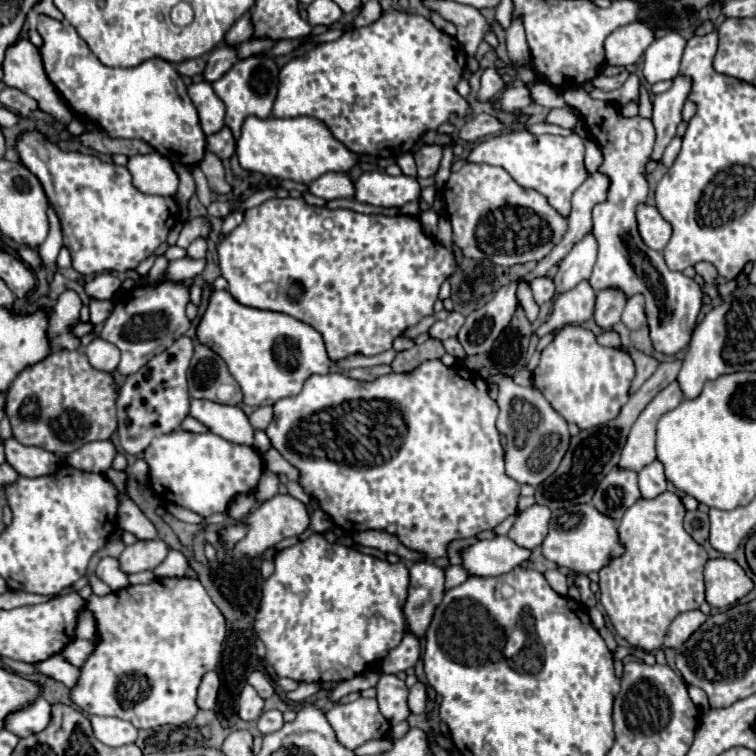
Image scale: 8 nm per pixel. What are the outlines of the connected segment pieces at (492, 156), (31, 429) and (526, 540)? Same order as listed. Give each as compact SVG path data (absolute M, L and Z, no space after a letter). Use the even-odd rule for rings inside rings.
M528 131L494 135L488 141L478 143L470 155L468 163L488 163L506 169L512 179L528 189L536 189L548 197L552 207L556 207L562 215L570 213L570 197L572 193L586 181L584 169L584 141L574 131L568 137L562 135L532 135Z
M58 349L14 379L6 395L6 415L18 443L68 455L90 441L110 439L116 431L116 399L118 385L110 373L94 369L82 349Z
M532 505L528 507L518 521L514 523L514 527L510 529L508 537L512 541L516 541L522 547L534 549L540 547L548 535L548 525L552 519L552 511L546 505Z

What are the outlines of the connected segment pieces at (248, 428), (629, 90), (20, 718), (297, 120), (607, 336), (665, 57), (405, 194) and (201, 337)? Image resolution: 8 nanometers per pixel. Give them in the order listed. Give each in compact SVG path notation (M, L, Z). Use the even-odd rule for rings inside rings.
M192 399L190 415L202 421L212 433L242 445L252 445L254 429L250 421L246 421L246 413L238 405L222 405L212 403L208 399Z
M630 73L630 77L626 79L626 83L610 93L604 93L600 89L592 89L590 95L594 99L612 99L612 103L616 103L618 107L622 107L628 101L638 101L638 87L640 87L640 79L636 77L636 73Z
M40 697L32 707L24 707L24 711L16 711L16 715L8 717L6 729L16 733L18 737L28 737L34 733L40 733L48 727L52 719L52 705Z
M246 117L240 129L240 137L236 139L236 157L242 169L276 177L276 179L290 179L298 183L310 183L328 171L342 171L360 161L376 163L372 157L354 155L346 149L340 141L332 137L328 127L312 117L294 117L294 119L276 119L276 117Z
M610 331L610 333L600 333L600 335L598 335L598 343L604 345L604 347L614 347L614 349L620 349L620 347L622 347L620 337L618 337L618 333L614 333L614 331Z
M670 31L656 39L644 53L644 77L648 83L658 83L664 79L674 79L680 67L680 57L686 39Z
M366 171L354 183L354 197L360 203L378 207L402 207L408 201L420 199L420 185L416 177L398 175L392 177L384 171Z
M226 289L210 293L208 307L196 327L196 337L202 345L208 345L226 361L230 373L234 375L236 383L242 389L246 405L274 405L282 397L296 395L310 375L328 373L330 363L332 363L326 353L322 335L316 329L284 313L262 311L262 309L240 305Z

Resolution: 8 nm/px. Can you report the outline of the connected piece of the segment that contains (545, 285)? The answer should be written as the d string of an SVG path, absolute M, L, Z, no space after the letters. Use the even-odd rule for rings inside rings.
M546 277L534 279L534 281L530 283L530 289L532 289L534 301L536 301L538 305L542 305L542 303L550 301L550 299L552 299L552 295L556 293L556 289L554 289L554 283L552 283L550 279L546 279Z

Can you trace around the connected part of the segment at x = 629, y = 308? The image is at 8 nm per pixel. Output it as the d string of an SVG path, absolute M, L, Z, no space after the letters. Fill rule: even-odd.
M632 295L626 303L626 309L622 313L622 323L628 329L638 329L640 325L644 325L644 299L640 299L640 295Z

